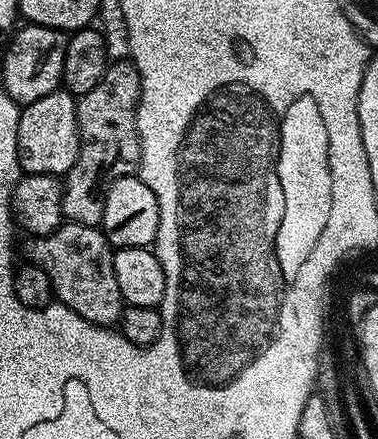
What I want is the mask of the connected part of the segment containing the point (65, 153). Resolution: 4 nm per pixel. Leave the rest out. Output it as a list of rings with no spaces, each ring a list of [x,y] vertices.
[[[65,89],[49,92],[49,96],[41,96],[41,100],[33,100],[33,104],[22,107],[17,124],[17,156],[19,168],[23,174],[53,174],[66,176],[73,168],[79,155],[79,107],[76,95]]]

